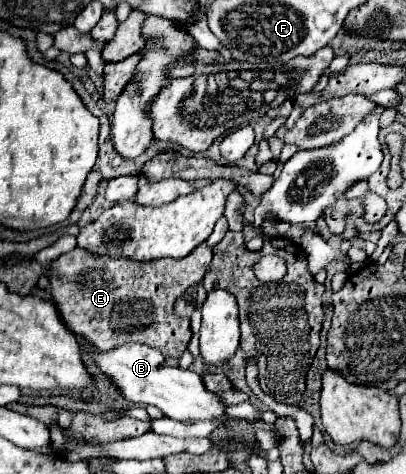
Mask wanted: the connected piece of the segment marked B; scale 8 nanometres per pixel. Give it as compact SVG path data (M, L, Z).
M121 344L111 352L91 348L99 372L113 382L119 394L133 404L157 406L165 416L173 420L211 420L225 414L225 404L217 394L209 392L199 374L181 368L169 368L163 354L157 348L145 344Z

